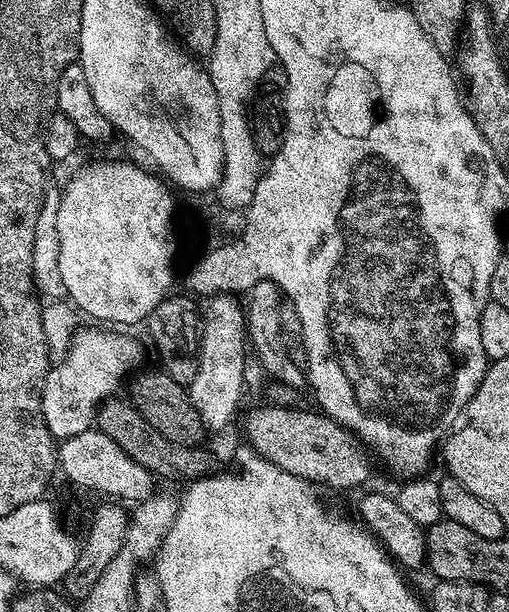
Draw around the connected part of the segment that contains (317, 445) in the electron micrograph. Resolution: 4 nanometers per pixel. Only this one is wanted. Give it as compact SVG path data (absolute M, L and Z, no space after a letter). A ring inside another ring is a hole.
M260 405L245 419L245 435L248 446L252 447L258 455L262 455L267 461L279 465L287 473L295 477L303 477L314 485L325 487L357 487L365 483L369 475L365 470L369 467L371 455L363 446L360 439L348 431L343 425L339 425L334 419L317 409L297 410L281 409L268 405Z

